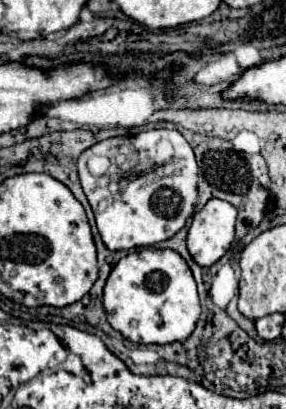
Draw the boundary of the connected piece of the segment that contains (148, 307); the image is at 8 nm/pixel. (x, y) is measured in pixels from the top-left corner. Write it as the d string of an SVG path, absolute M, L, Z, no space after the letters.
M140 250L124 256L110 272L104 286L108 322L134 344L172 344L186 340L196 328L200 300L196 280L174 250Z

